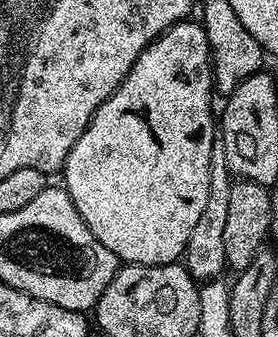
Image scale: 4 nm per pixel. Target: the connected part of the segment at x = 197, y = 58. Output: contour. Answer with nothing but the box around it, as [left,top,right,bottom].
[62,21,218,267]

